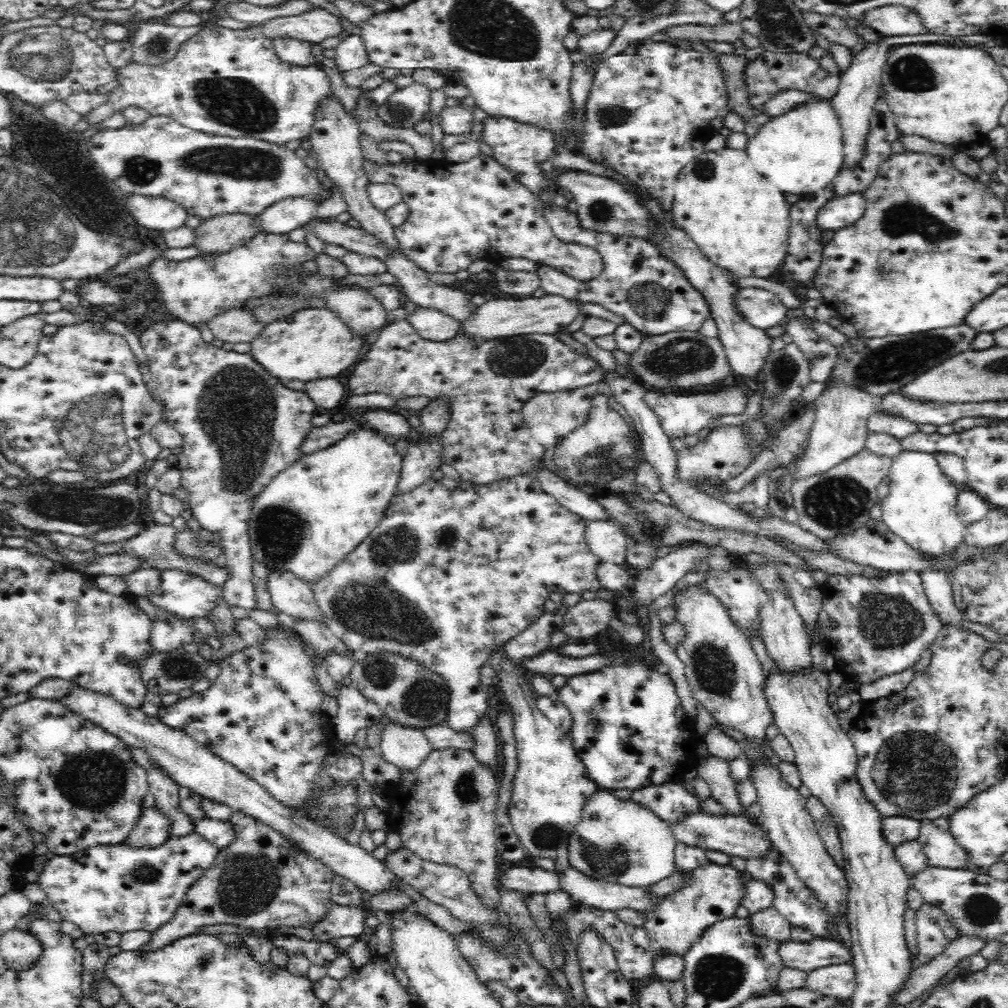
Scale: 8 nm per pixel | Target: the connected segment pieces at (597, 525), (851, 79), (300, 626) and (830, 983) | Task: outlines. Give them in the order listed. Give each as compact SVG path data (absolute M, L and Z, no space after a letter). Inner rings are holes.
M585 520L585 537L590 551L600 562L626 566L626 549L630 540L622 527L612 521Z
M877 43L862 47L862 50L853 56L850 66L839 75L839 89L831 98L834 112L837 113L842 129L842 144L844 164L846 169L855 168L863 158L866 134L870 130L870 117L874 105L877 103L881 90L882 67L887 61L892 46Z
M294 618L294 632L304 641L312 645L319 653L340 653L344 656L354 652L347 648L345 642L339 640L330 632L326 625L315 620L298 620Z
M835 964L807 972L805 989L824 996L848 1000L855 991L856 979L853 964Z

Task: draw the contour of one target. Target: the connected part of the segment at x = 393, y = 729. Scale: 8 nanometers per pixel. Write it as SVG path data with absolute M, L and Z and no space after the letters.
M392 722L386 724L380 736L380 753L383 758L402 771L418 769L422 760L433 749L423 729L414 729Z

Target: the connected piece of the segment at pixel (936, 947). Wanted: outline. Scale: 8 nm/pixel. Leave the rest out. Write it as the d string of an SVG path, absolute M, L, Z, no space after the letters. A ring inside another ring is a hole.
M924 903L916 911L916 940L919 949L916 963L922 966L930 962L958 938L958 929L946 912L930 903Z

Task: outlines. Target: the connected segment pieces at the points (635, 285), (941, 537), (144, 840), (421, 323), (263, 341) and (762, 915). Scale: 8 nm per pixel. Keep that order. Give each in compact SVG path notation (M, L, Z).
M546 205L543 215L546 218L548 227L561 242L595 248L604 261L603 271L600 276L596 280L586 282L579 282L574 277L550 266L536 266L535 272L540 277L540 286L546 295L558 295L570 301L578 301L578 303L598 304L606 310L612 311L616 316L623 318L626 323L637 328L645 336L663 335L678 330L696 332L700 330L702 323L710 316L708 303L706 303L706 298L702 297L702 293L698 293L698 290L694 289L677 265L662 258L657 247L649 241L630 236L622 238L613 237L612 234L598 235L590 230L580 228L575 212L571 212L570 208L567 207L548 207Z
M904 449L892 459L888 473L889 493L881 502L881 521L892 533L904 539L906 545L920 551L922 555L926 555L930 559L951 555L965 538L965 525L962 524L957 513L957 496L961 487L955 485L953 480L942 472L934 453Z
M158 805L143 809L136 826L127 836L124 843L132 847L157 847L170 838L172 823Z
M418 308L414 314L406 314L406 320L424 339L444 342L459 334L459 322L438 310Z
M304 308L265 325L263 331L249 343L252 358L272 376L279 380L310 382L342 374L358 360L365 341L366 338L354 336L334 312L326 308Z
M773 906L750 915L749 922L753 933L783 943L791 938L791 925Z

